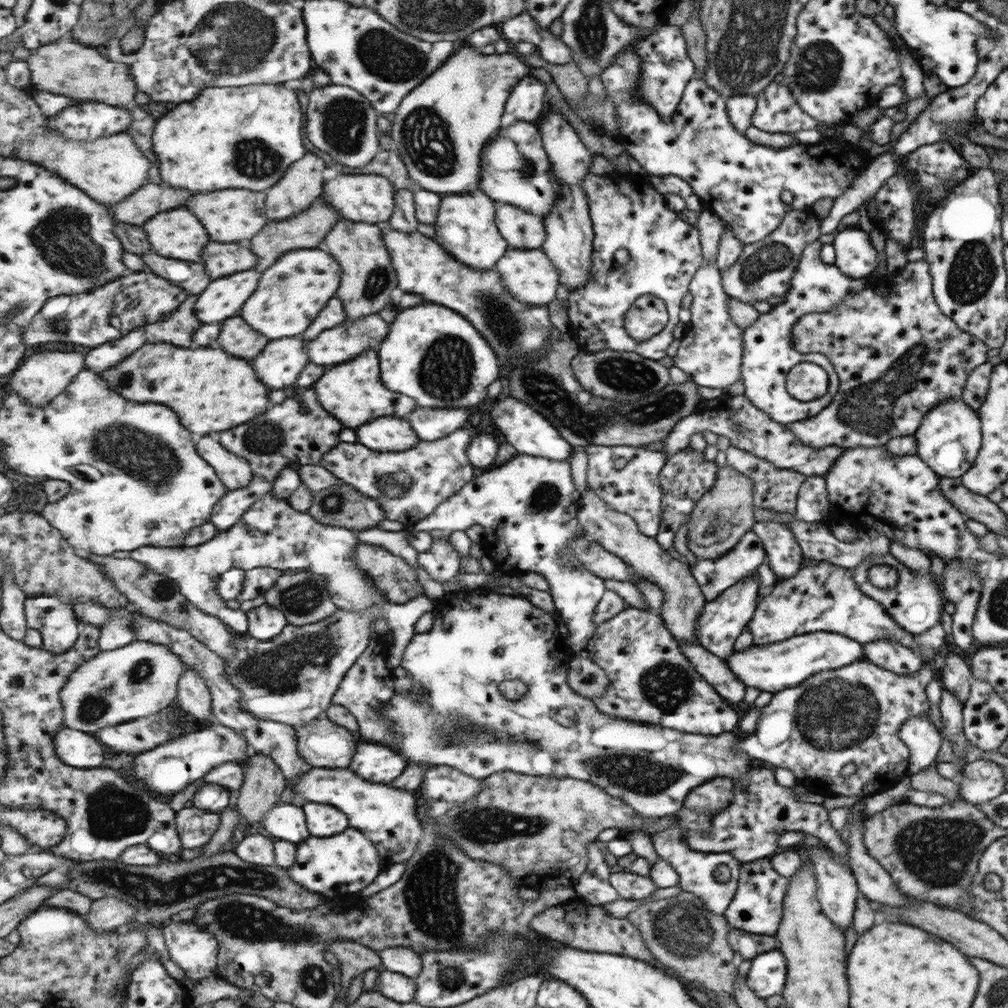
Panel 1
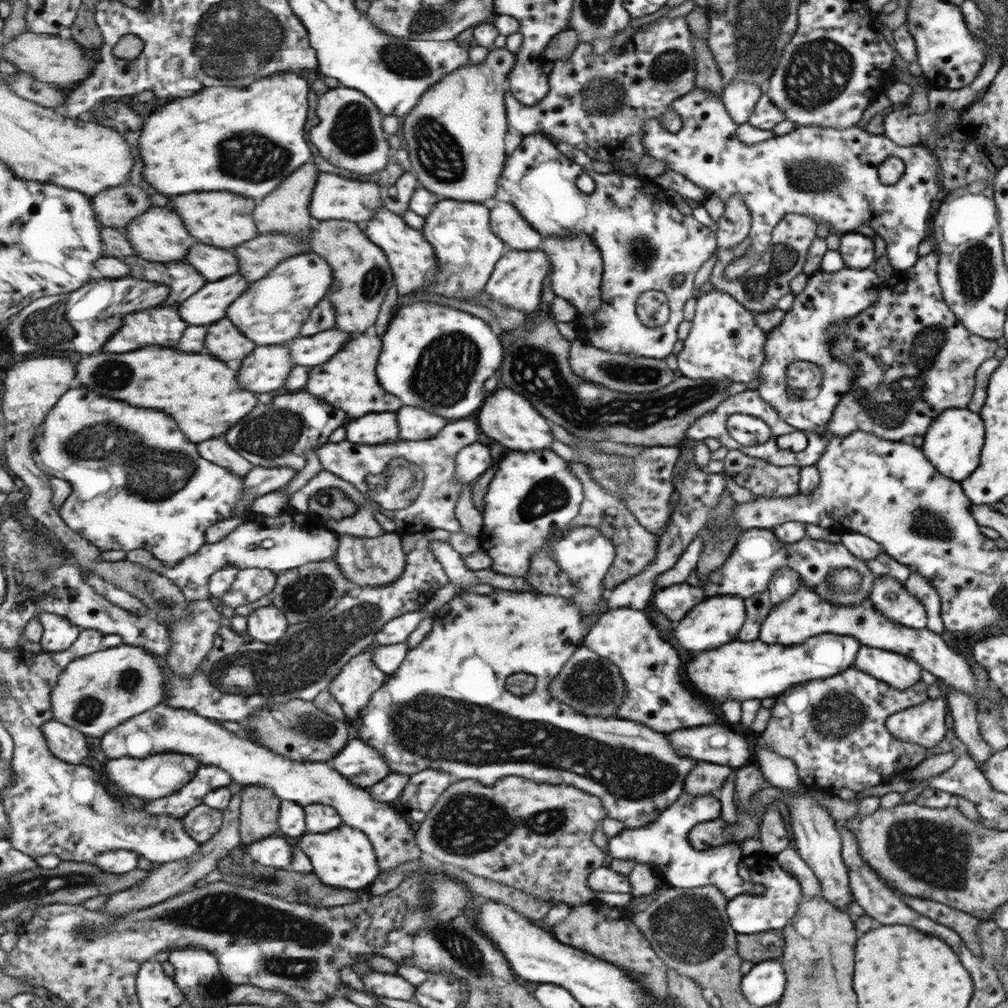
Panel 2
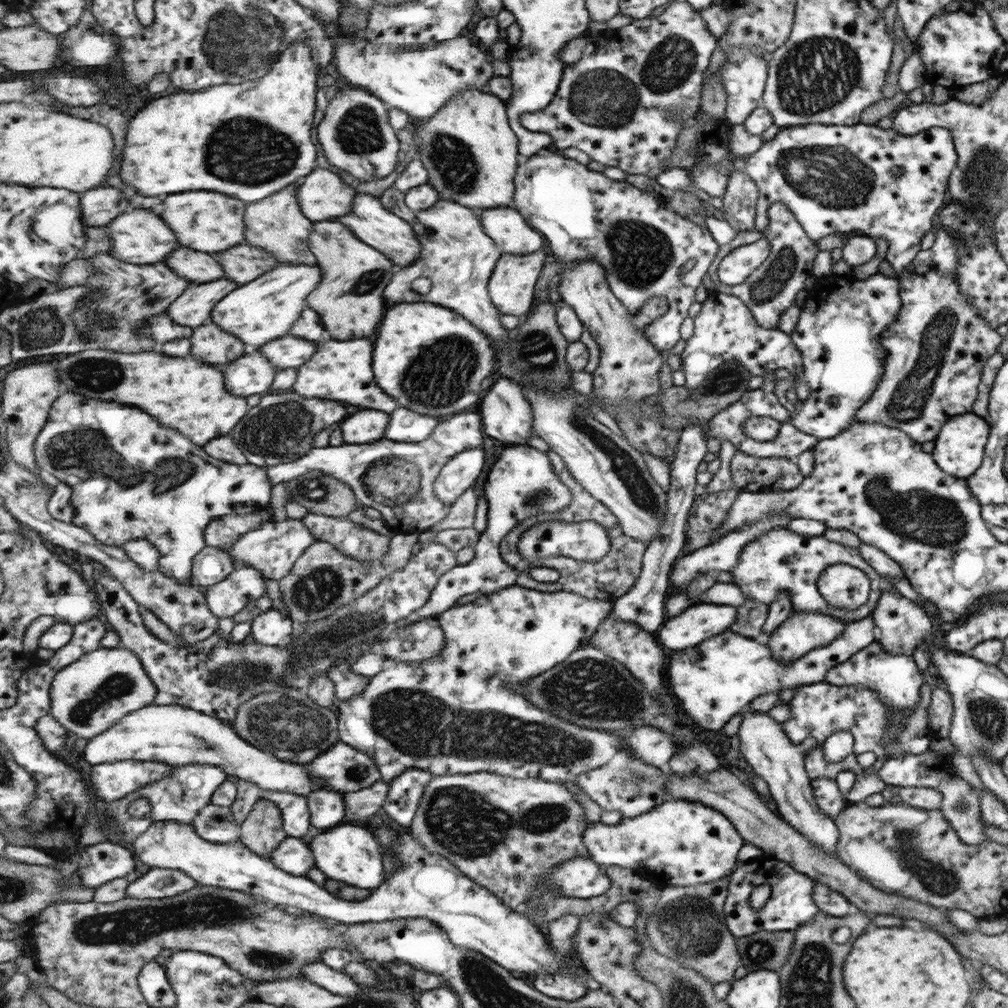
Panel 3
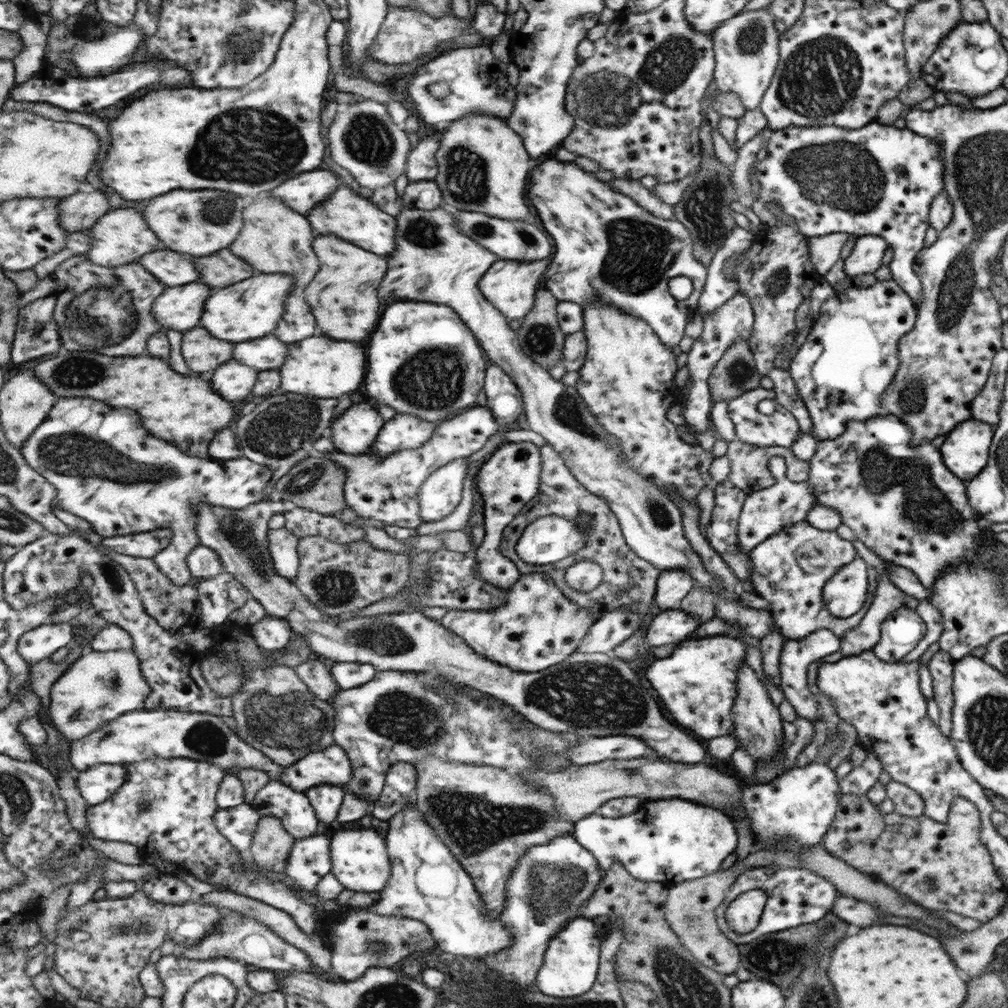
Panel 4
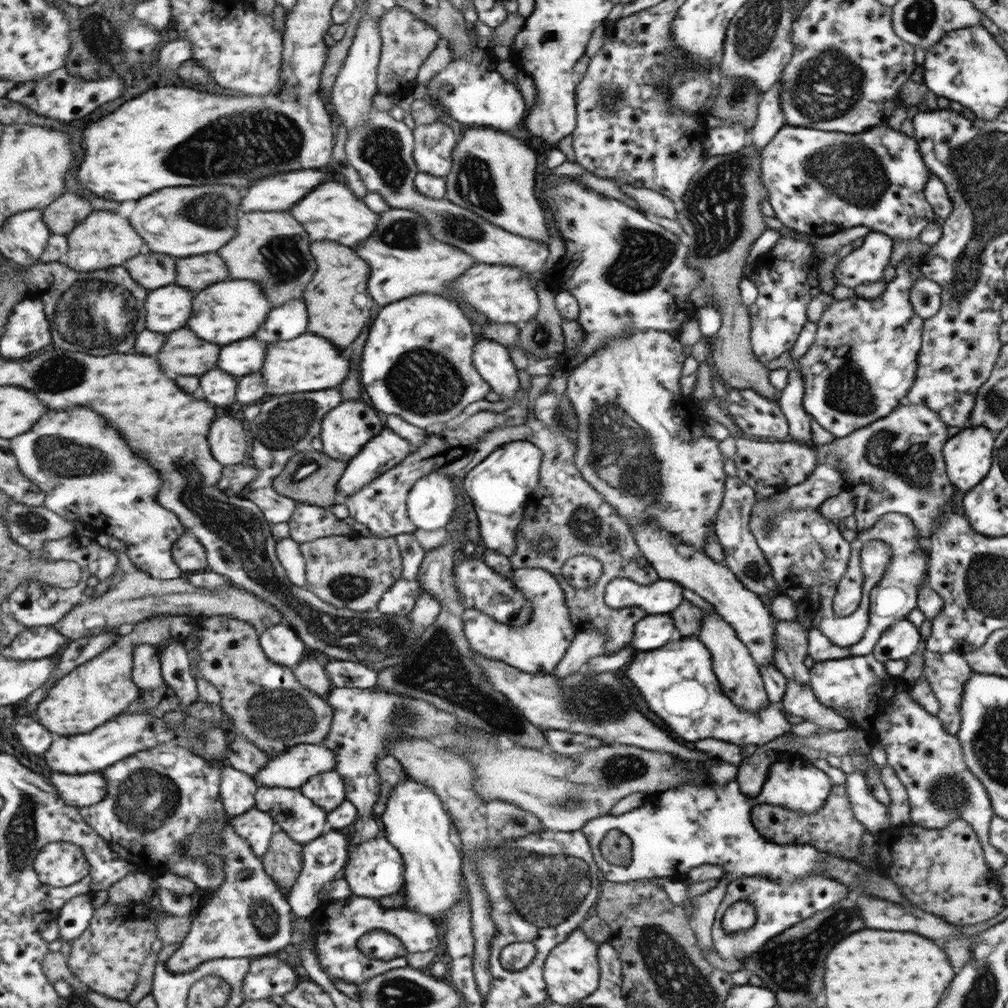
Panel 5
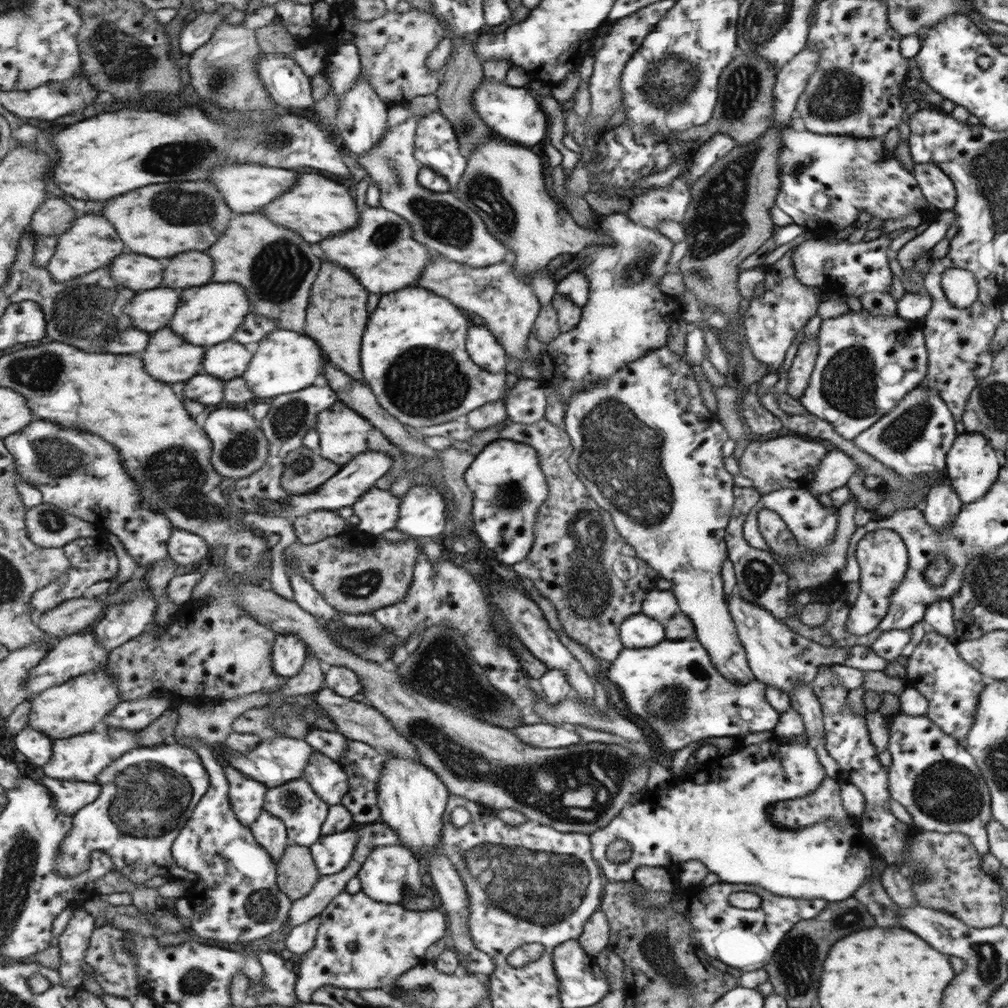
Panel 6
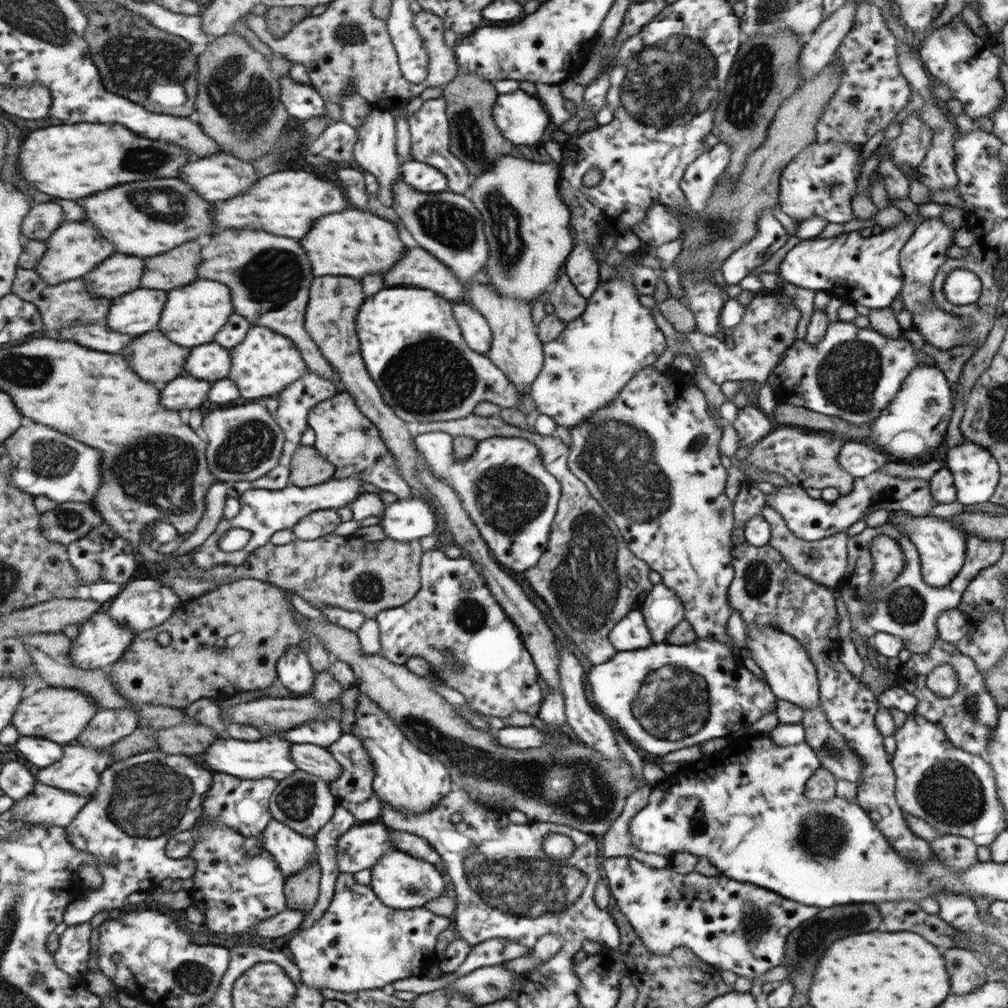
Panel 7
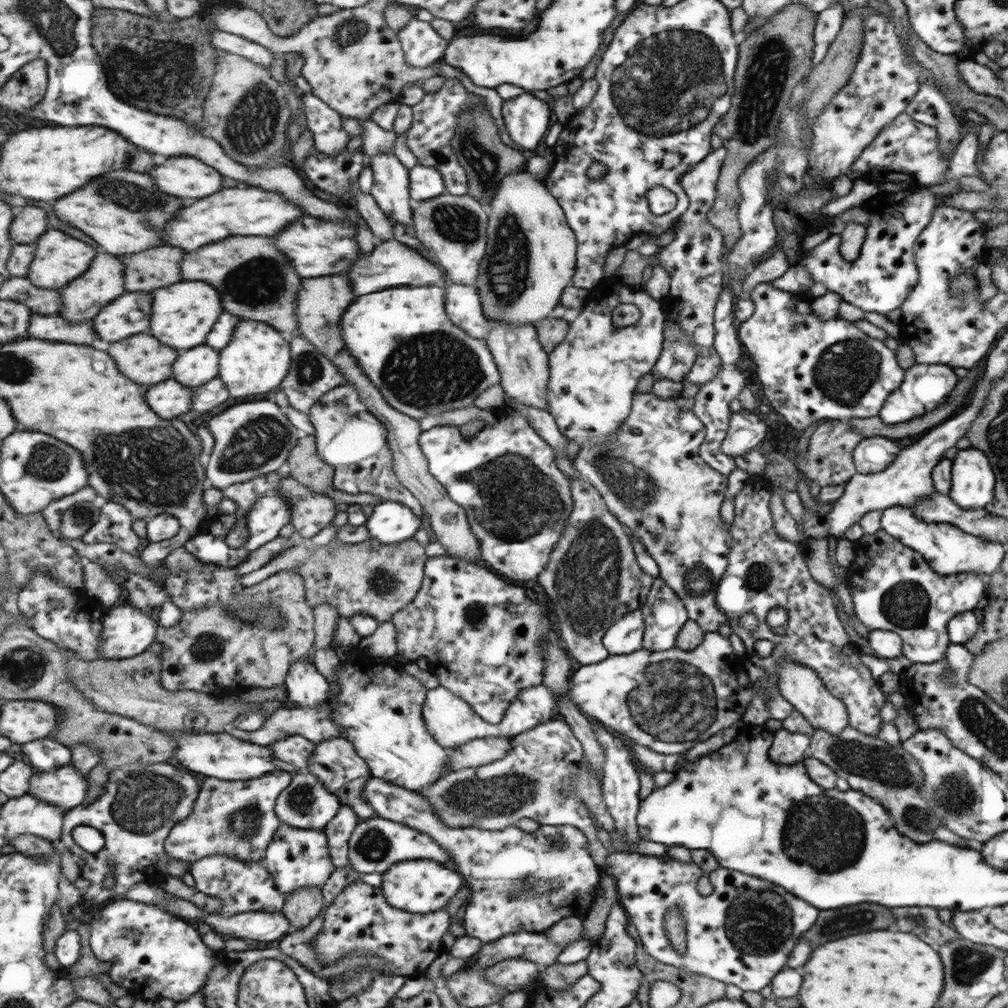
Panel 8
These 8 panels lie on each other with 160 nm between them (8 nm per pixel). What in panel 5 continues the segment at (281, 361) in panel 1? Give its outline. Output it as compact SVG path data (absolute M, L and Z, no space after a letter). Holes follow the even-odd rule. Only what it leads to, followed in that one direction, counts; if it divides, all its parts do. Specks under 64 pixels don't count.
M211 370L201 378L201 392L205 400L217 406L229 406L237 402L239 380L223 370Z

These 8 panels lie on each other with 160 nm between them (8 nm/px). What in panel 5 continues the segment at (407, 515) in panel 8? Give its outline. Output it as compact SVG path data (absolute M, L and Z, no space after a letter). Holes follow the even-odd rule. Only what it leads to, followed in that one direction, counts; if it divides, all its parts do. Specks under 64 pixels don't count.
M430 472L416 481L408 498L408 516L416 529L445 527L455 510L455 492L451 475Z

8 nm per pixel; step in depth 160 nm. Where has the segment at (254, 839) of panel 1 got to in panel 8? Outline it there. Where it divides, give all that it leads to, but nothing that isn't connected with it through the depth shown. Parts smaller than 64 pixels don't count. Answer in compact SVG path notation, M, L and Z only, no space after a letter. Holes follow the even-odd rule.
M379 816L359 823L353 831L349 846L350 864L355 867L355 871L361 873L384 873L391 866L399 862L407 862L407 860L427 859L439 864L451 863L451 855L447 853L447 850L443 850L424 832Z

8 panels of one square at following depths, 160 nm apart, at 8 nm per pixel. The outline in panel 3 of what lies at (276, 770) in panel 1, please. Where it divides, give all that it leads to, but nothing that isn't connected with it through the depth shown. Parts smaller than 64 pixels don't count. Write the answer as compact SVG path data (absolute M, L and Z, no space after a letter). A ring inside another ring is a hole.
M261 797L241 825L240 840L255 854L269 858L287 837L279 805Z

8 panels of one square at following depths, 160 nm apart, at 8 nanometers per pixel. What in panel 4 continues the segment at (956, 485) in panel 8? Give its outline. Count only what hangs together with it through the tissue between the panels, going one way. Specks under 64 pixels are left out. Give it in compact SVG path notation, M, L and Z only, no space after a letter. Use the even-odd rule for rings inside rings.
M971 418L959 423L939 447L946 467L961 480L973 479L985 466L992 434L993 426L983 421Z

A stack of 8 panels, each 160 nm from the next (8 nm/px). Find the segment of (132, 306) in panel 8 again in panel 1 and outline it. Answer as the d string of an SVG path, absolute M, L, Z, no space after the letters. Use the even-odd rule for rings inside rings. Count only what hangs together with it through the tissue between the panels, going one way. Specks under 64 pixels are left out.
M252 269L213 280L211 288L207 287L199 298L199 320L215 324L239 316L245 302L258 291L262 276L259 270Z

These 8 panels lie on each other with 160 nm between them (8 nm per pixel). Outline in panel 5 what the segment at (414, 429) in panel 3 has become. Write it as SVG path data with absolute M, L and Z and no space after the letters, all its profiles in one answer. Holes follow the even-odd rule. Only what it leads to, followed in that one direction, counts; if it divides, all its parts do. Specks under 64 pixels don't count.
M385 428L348 463L338 487L340 500L355 494L381 473L396 467L413 451L412 444L392 428Z

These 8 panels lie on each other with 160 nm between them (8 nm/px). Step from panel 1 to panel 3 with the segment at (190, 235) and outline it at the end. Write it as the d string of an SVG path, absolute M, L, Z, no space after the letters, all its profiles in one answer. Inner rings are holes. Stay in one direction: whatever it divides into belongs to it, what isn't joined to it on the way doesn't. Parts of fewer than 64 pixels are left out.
M135 210L131 214L123 214L119 216L119 220L115 220L115 224L110 224L107 228L113 238L113 252L109 252L110 256L129 264L164 263L163 260L167 260L167 256L179 248L179 240L169 228L169 224L149 210Z

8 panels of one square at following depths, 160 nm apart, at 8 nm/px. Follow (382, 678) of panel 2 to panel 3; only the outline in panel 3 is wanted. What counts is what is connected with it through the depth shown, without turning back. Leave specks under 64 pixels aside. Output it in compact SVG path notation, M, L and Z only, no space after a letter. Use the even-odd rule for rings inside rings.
M349 662L331 667L327 673L328 677L335 683L338 702L363 694L372 679L372 677L356 673Z

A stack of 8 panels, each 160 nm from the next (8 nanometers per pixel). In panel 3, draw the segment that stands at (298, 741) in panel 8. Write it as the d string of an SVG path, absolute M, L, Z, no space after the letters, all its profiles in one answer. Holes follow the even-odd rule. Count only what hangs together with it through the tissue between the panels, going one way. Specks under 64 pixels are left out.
M334 790L315 791L308 797L311 822L320 830L336 827L345 822L346 803L344 794Z

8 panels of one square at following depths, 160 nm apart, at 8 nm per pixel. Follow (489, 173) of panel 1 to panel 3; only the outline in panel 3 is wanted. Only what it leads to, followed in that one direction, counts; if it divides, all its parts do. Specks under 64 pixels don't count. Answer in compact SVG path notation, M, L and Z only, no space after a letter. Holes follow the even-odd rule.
M549 149L532 154L523 163L519 163L518 172L514 176L513 201L514 208L522 213L526 223L549 242L549 248L559 264L558 271L548 284L551 304L558 305L562 300L558 296L561 272L571 264L591 260L603 268L603 276L610 291L631 315L637 314L651 298L661 298L667 302L667 311L657 321L644 326L644 337L655 349L659 352L669 350L679 340L679 324L687 316L687 308L695 302L693 296L695 289L699 288L699 280L720 252L717 242L706 227L683 218L673 210L657 206L653 196L627 182L611 181L603 173L587 169L586 165L576 160L551 154ZM687 260L693 260L695 264L689 272L681 275L680 268Z

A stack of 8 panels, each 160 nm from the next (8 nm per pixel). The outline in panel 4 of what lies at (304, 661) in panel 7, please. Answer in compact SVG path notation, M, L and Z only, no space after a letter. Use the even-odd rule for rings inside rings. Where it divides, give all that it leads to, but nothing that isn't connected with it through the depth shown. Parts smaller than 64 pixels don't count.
M269 614L263 616L251 627L251 633L257 644L266 652L286 652L285 648L294 633L288 620Z

